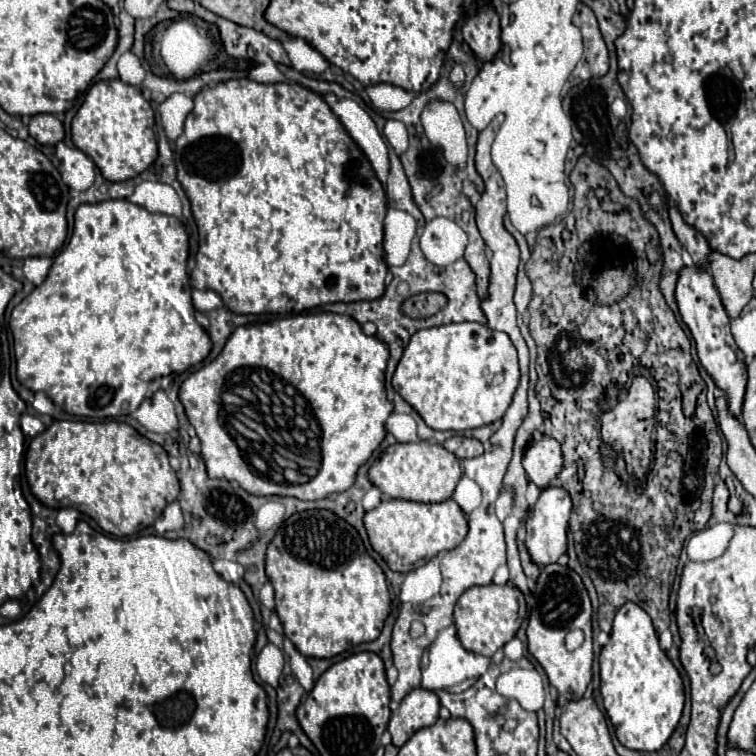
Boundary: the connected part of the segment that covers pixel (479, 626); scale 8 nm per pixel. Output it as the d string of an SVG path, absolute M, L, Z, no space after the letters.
M491 583L491 585L483 585L483 587L471 587L459 597L459 601L455 605L457 637L459 637L461 645L471 653L491 657L495 651L499 651L507 641L511 641L516 636L521 623L517 587L513 587L513 585Z

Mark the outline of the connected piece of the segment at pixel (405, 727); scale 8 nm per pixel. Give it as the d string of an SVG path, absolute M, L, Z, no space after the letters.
M413 689L401 703L399 709L391 715L389 733L393 745L399 749L407 743L407 739L423 729L433 725L439 719L439 697L427 689Z

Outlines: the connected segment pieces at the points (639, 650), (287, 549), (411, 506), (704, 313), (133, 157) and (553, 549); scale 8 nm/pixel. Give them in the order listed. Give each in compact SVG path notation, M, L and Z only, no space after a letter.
M629 601L629 605L617 611L609 643L599 657L599 667L603 707L615 727L619 743L635 751L659 751L681 719L685 691L679 671L659 647L651 617L639 605Z
M325 509L295 513L283 521L267 547L265 571L275 589L275 611L283 623L285 637L291 639L305 657L335 657L349 645L375 641L391 611L391 597L383 569L373 557L369 557L355 527Z
M383 499L379 507L365 513L363 521L371 547L387 561L389 569L399 573L409 573L441 551L455 549L469 531L465 513L453 499L429 505L403 499Z
M683 267L677 281L675 297L677 297L681 319L685 321L685 325L689 327L695 339L701 365L711 375L715 385L725 393L727 405L733 417L741 417L741 407L743 407L743 397L745 397L745 387L747 387L747 363L745 363L745 355L741 353L741 349L737 347L731 335L729 315L721 303L719 293L713 287L713 277L709 277L705 269Z
M109 79L97 81L89 89L71 123L71 133L75 147L95 161L105 179L127 181L143 173L157 159L157 137L153 127L155 111L141 89L123 83L121 79Z
M549 487L545 491L541 491L539 501L531 507L525 529L527 529L527 551L531 555L531 561L535 565L551 565L555 563L563 553L567 553L567 523L569 523L569 515L571 515L571 499L569 493L561 487Z

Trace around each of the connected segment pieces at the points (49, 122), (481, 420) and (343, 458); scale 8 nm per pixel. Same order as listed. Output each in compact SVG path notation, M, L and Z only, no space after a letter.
M35 115L29 123L29 135L41 145L57 145L63 141L65 129L55 115Z
M449 323L417 331L403 351L403 357L393 375L393 389L423 417L423 421L437 431L465 431L489 425L501 419L513 401L519 385L517 349L507 333L497 333L481 323Z
M305 313L305 315L289 315L279 317L269 323L249 324L237 327L231 337L227 339L223 351L217 359L203 365L201 369L193 371L179 389L179 399L185 407L187 419L193 427L196 436L201 439L201 457L207 465L207 475L213 479L227 479L237 481L241 489L253 493L257 497L295 497L301 501L315 501L325 499L331 493L343 493L353 485L357 471L361 465L369 461L373 451L385 439L385 419L393 411L393 403L385 395L385 367L389 359L389 349L377 337L369 337L363 333L361 325L349 317L339 313Z

